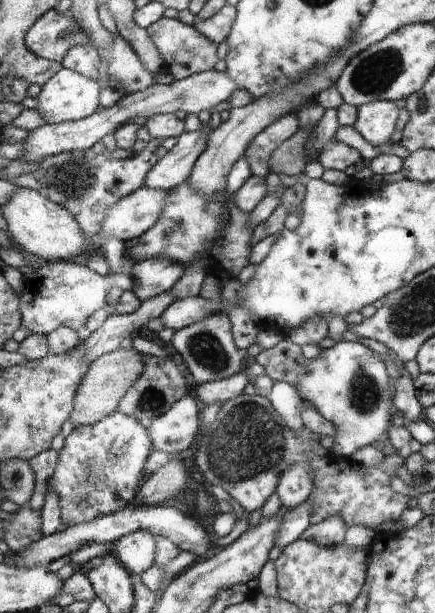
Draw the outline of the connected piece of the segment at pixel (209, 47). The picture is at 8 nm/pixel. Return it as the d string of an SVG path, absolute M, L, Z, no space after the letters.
M162 16L152 23L147 31L164 59L162 70L170 73L175 80L188 78L194 73L212 70L219 60L216 55L218 45L200 34L196 27L182 23L178 18L169 19Z

